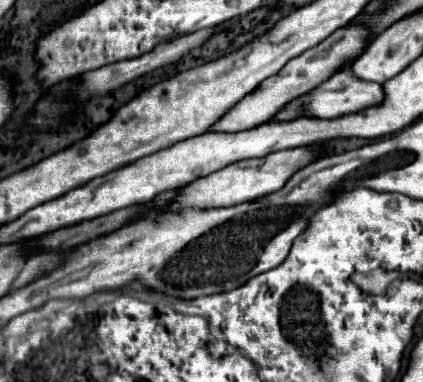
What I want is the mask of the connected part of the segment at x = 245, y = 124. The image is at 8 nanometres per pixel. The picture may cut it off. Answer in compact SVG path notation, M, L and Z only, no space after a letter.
M344 26L336 30L318 46L302 52L298 58L292 58L276 76L266 78L254 92L250 92L234 108L230 108L230 112L226 112L226 116L222 116L218 124L214 124L214 132L240 132L272 120L290 100L296 100L298 96L314 90L318 84L328 80L346 60L356 60L364 52L368 36L370 34L364 26Z

